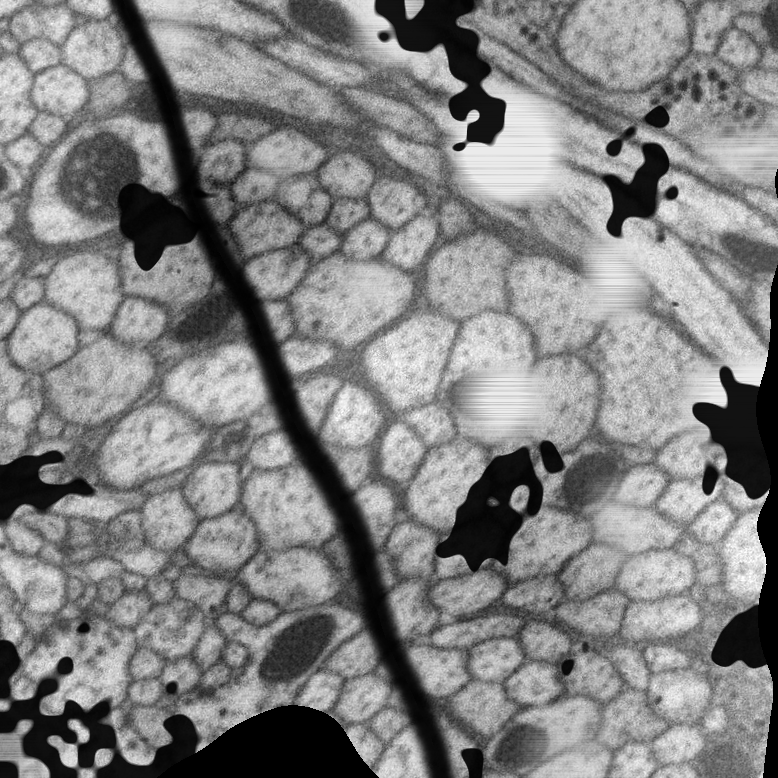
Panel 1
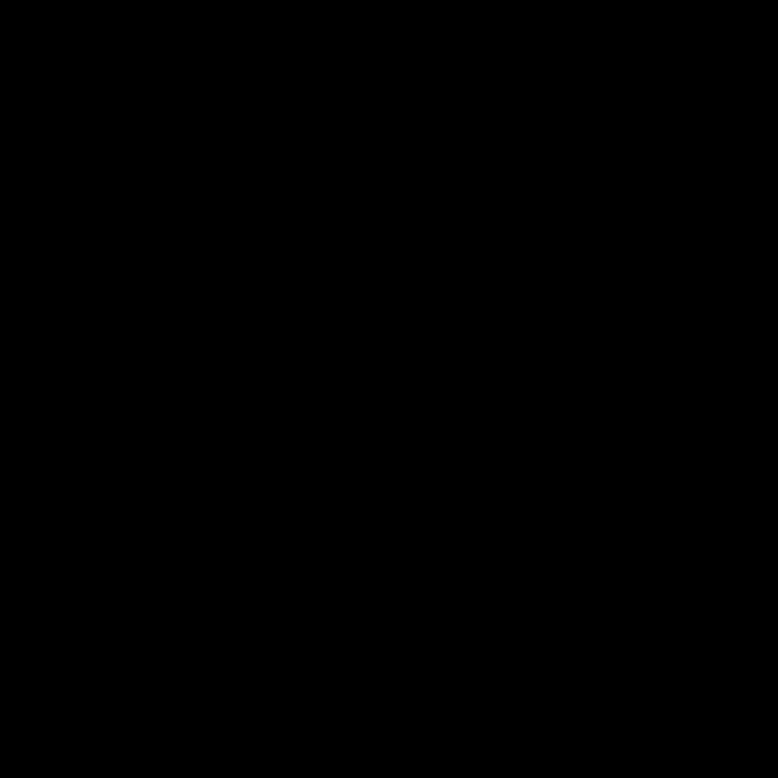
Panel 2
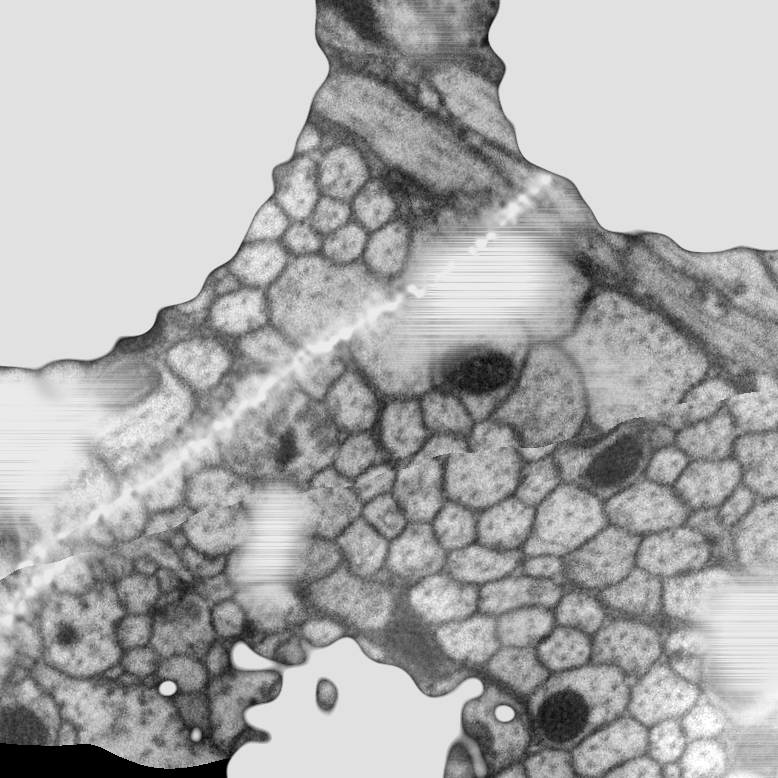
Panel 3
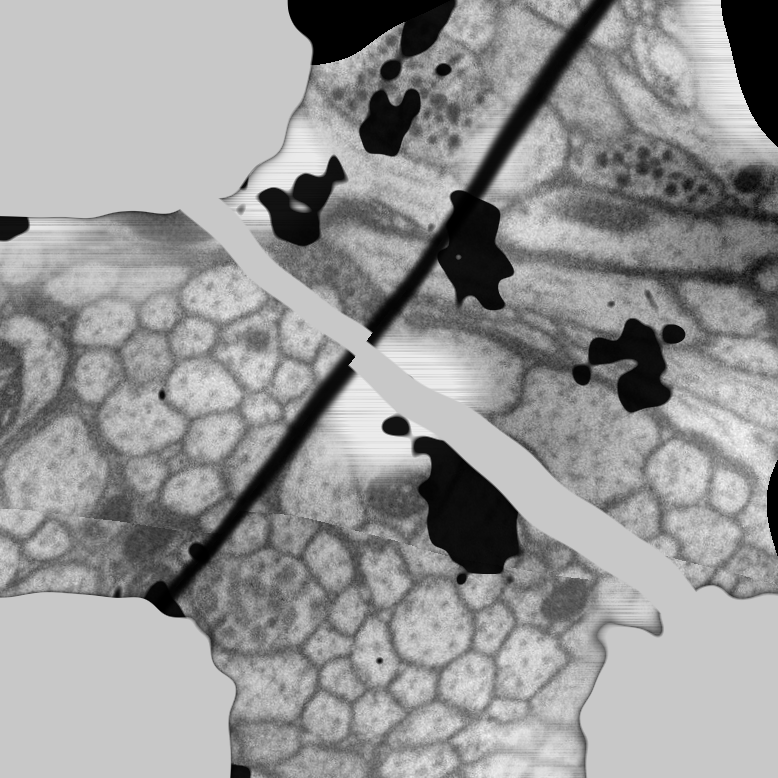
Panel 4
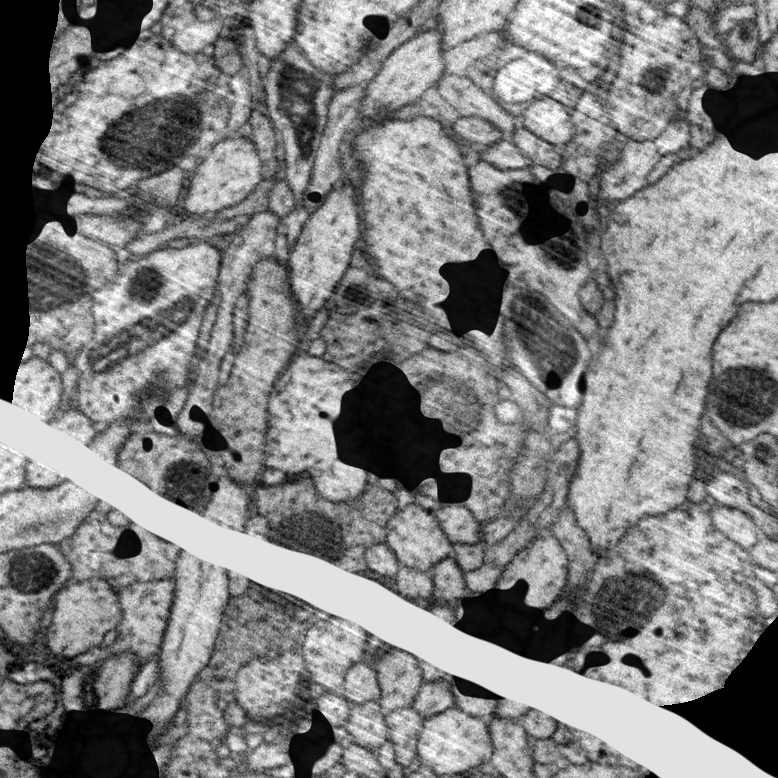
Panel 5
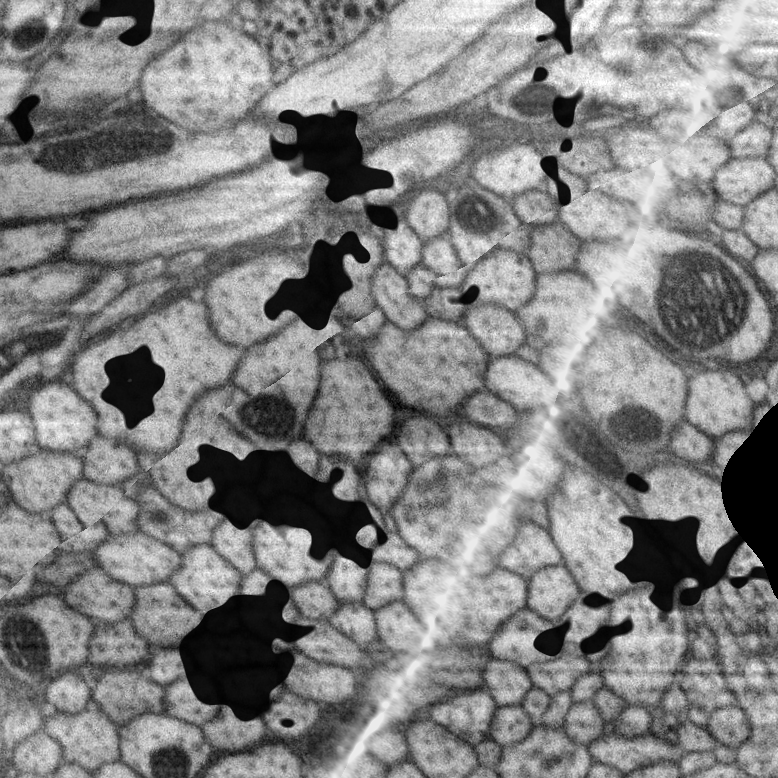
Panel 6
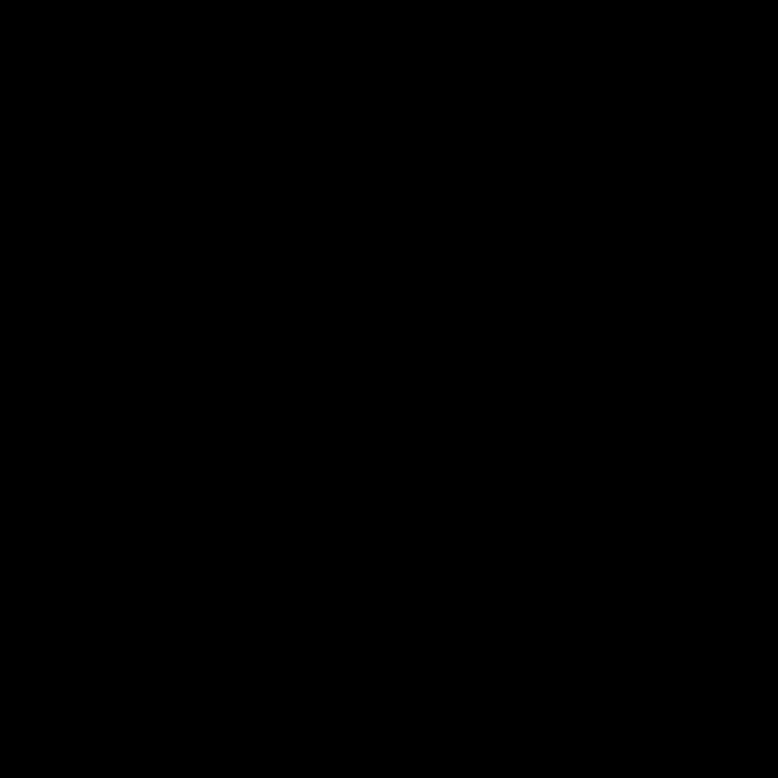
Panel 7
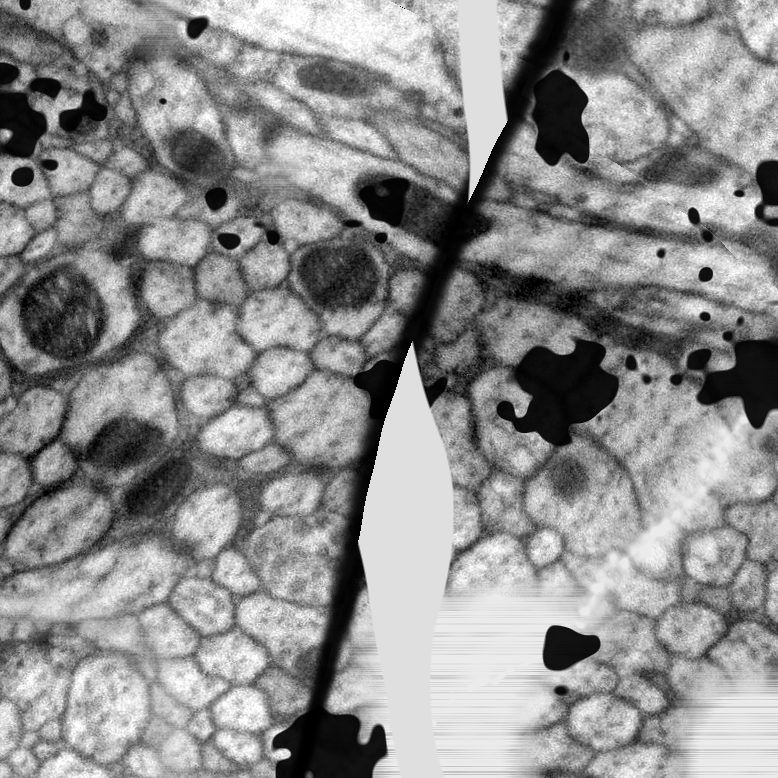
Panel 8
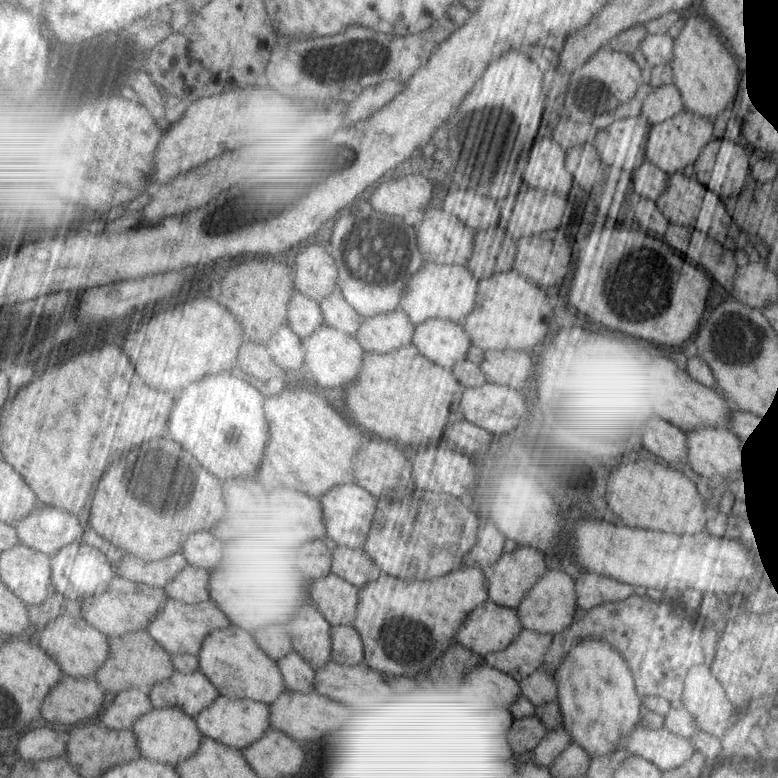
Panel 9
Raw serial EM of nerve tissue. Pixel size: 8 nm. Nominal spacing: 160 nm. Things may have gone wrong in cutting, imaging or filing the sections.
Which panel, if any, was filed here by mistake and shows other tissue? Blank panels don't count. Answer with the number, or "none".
5

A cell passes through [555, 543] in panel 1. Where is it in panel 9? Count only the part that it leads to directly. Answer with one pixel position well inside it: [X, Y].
[181, 629]

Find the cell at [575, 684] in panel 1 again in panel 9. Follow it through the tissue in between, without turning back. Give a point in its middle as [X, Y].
[92, 750]

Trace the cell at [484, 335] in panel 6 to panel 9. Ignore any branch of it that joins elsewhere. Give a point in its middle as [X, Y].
[445, 343]

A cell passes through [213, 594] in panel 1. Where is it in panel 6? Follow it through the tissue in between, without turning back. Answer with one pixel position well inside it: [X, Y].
[559, 675]

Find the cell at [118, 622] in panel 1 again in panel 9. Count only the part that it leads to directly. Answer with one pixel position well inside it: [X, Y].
[525, 735]

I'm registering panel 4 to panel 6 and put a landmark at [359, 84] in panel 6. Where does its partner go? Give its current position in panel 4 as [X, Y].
[381, 183]

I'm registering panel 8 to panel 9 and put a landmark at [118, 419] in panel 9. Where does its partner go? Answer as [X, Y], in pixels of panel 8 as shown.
[603, 421]

